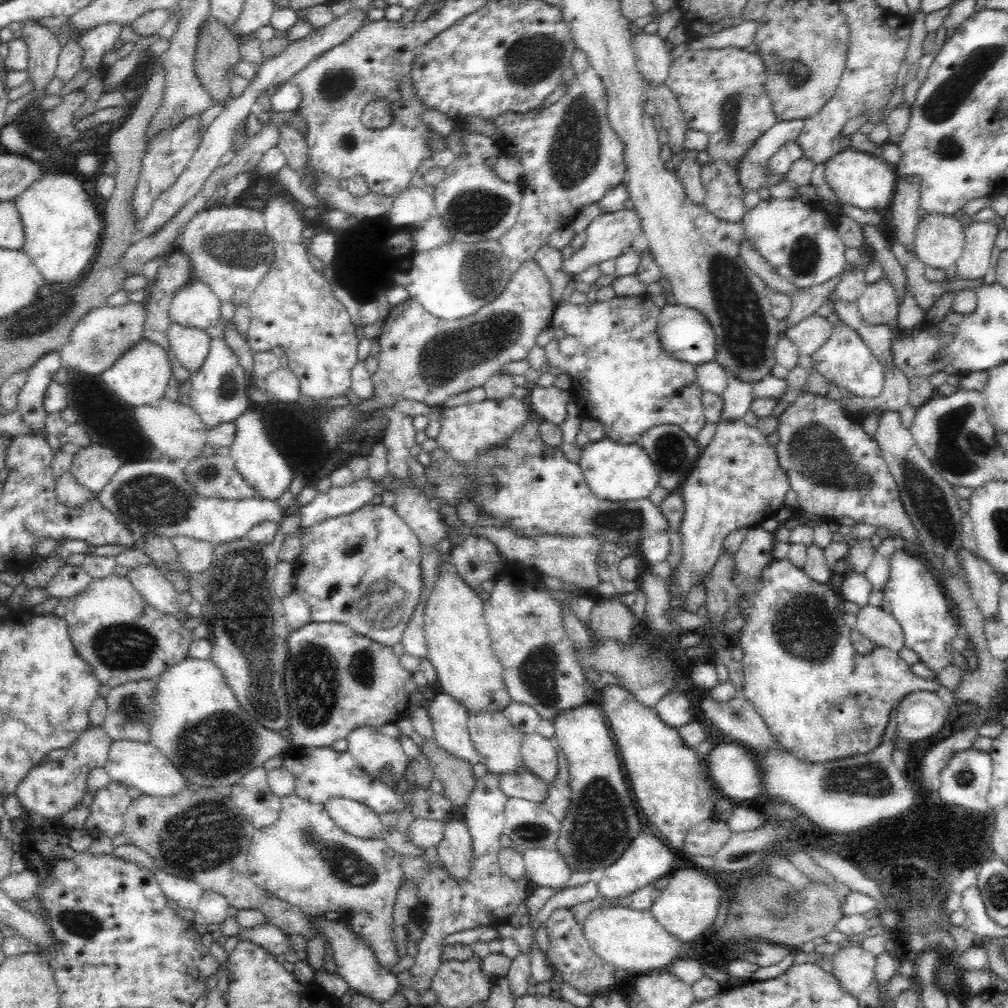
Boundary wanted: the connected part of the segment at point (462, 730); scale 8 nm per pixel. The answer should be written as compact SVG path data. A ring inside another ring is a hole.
M438 690L429 702L434 739L440 748L470 761L473 765L481 758L471 739L468 726L469 712L455 698Z

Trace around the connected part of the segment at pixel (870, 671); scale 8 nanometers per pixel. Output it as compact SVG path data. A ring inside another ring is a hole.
M789 559L768 562L757 583L760 590L740 604L738 616L744 619L744 624L737 634L737 642L731 643L743 652L744 681L740 694L756 707L774 738L798 760L816 764L870 752L879 744L890 711L899 700L916 690L937 693L941 687L935 678L914 674L888 647L877 646L868 656L856 654L851 629L842 619L839 594L828 584L808 578Z

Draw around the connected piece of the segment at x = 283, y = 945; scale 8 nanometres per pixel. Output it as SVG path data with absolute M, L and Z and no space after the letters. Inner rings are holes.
M270 924L264 926L256 926L252 930L240 930L238 939L248 939L256 942L257 945L263 946L268 952L271 952L275 957L279 954L292 954L294 945L290 935L282 932L278 927Z

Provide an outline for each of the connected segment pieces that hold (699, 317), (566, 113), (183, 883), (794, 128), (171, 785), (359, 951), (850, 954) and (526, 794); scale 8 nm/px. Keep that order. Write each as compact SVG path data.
M667 304L660 310L658 335L664 351L672 358L689 362L694 366L716 361L716 336L710 321L699 310L681 304Z
M575 50L571 66L574 69L574 80L568 85L566 95L558 102L541 111L532 109L522 114L505 113L490 121L500 129L500 134L494 136L496 144L506 156L517 158L525 172L520 183L523 200L516 224L499 240L504 254L517 264L532 260L536 250L546 245L552 230L568 226L583 206L599 202L610 189L622 182L627 170L624 142L610 127L607 118L607 95L600 76L582 50Z
M159 868L155 872L155 877L158 879L163 893L174 907L197 912L205 891L200 884L190 879L166 874Z
M804 119L799 120L786 120L778 121L774 126L770 126L764 134L760 135L752 144L743 152L743 155L737 160L735 164L736 181L740 183L740 189L744 193L754 192L758 193L762 189L770 189L772 186L778 186L788 181L786 173L774 173L770 171L770 161L772 156L782 148L782 146L788 144L788 142L794 142L798 136L802 133L804 127Z
M120 740L112 742L107 761L103 766L112 781L123 783L127 787L138 788L143 795L154 797L178 796L188 789L188 782L178 766L174 766L151 742Z
M322 915L313 917L312 920L328 937L328 941L330 941L331 944L330 951L336 965L335 972L340 975L340 978L342 978L350 988L354 988L358 993L362 993L374 999L374 1001L379 1004L388 1002L388 999L396 994L399 988L396 975L381 966L372 946L368 945L366 939L358 935L344 919L328 920Z
M843 944L842 950L834 954L832 966L841 988L857 999L875 978L875 957L860 946Z
M528 769L518 774L498 775L498 782L507 798L522 798L536 804L544 804L548 798L550 784Z

